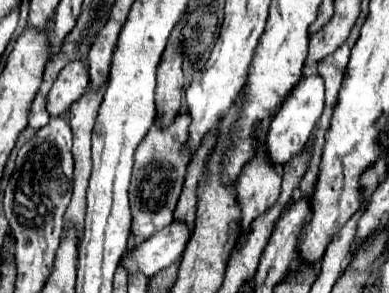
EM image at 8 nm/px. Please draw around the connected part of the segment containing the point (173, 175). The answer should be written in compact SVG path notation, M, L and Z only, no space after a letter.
M181 112L169 126L161 126L159 122L155 122L135 152L133 176L129 186L129 204L133 214L131 232L137 242L151 238L157 230L173 222L173 210L177 206L187 174L185 158L181 158L181 146L185 146L185 138L189 138L187 132L189 132L189 112Z

